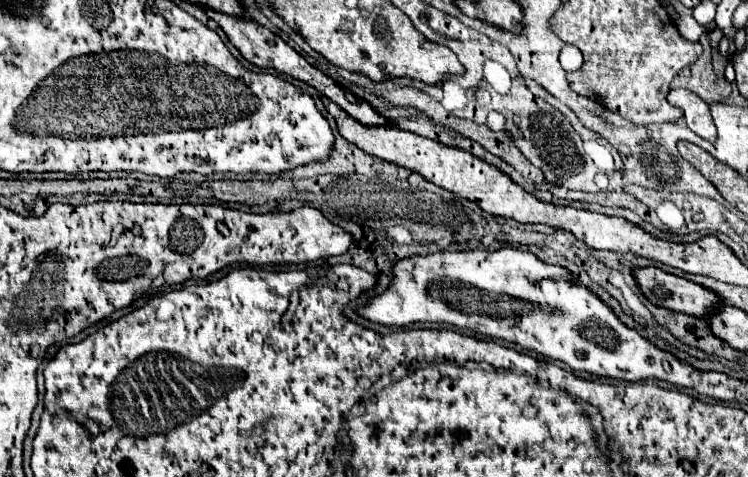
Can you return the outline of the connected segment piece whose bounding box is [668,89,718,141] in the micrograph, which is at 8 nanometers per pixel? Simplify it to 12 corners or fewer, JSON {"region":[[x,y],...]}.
{"region":[[688,89],[668,93],[668,103],[684,109],[688,127],[716,141],[710,105]]}

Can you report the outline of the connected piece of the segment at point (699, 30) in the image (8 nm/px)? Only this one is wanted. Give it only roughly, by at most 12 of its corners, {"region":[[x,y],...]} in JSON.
{"region":[[692,15],[674,21],[680,35],[698,41],[714,25],[700,25]]}

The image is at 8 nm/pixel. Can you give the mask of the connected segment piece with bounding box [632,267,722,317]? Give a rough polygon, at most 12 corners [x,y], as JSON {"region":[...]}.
{"region":[[658,267],[632,275],[656,307],[700,317],[722,303],[704,287]]}

